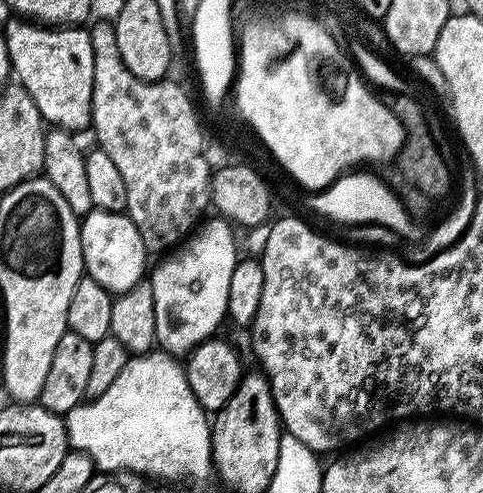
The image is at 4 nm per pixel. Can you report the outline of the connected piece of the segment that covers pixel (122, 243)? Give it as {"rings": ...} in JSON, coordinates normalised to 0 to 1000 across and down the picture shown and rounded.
{"rings":[[[195,424],[166,446],[166,454],[176,558],[182,564],[205,570],[205,578],[213,578],[213,586],[228,594],[271,586],[302,564],[304,511],[296,497],[296,481],[288,481],[288,465],[269,448],[265,434]]]}

